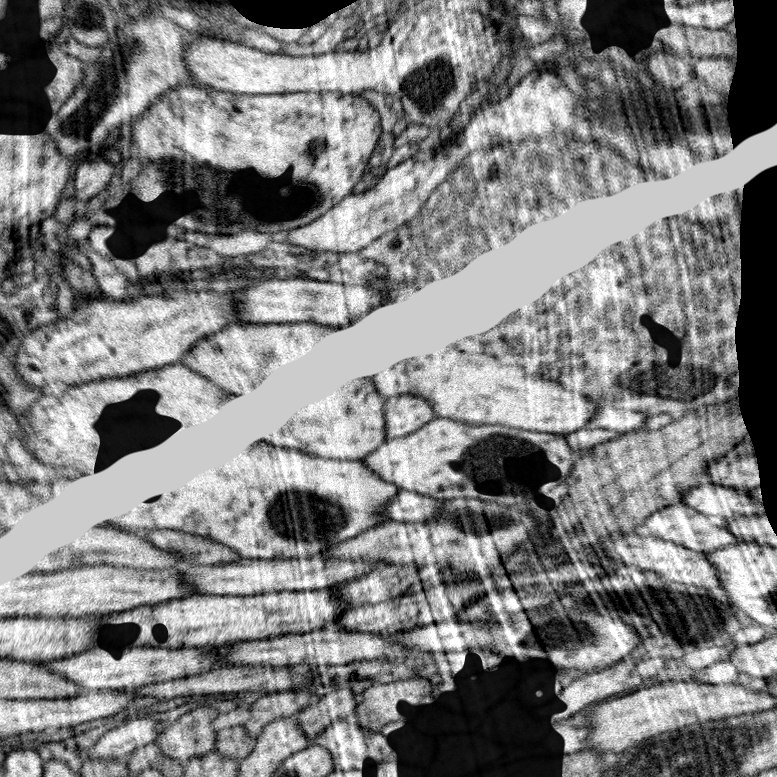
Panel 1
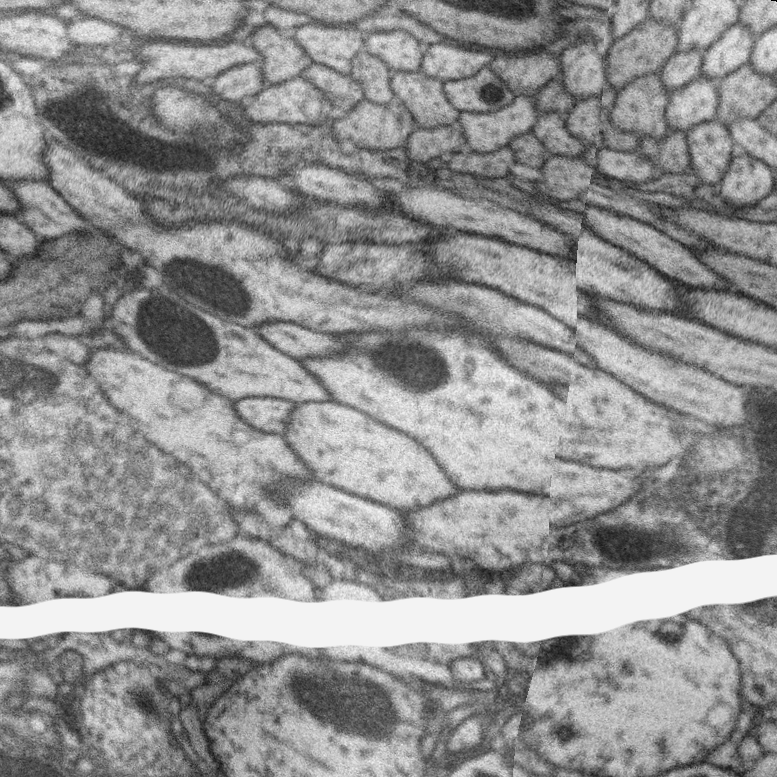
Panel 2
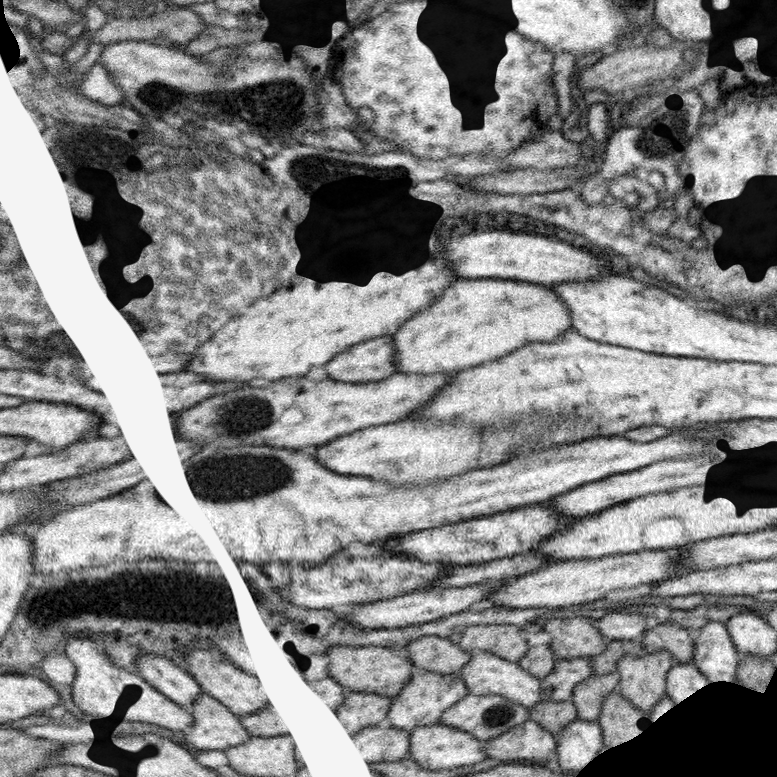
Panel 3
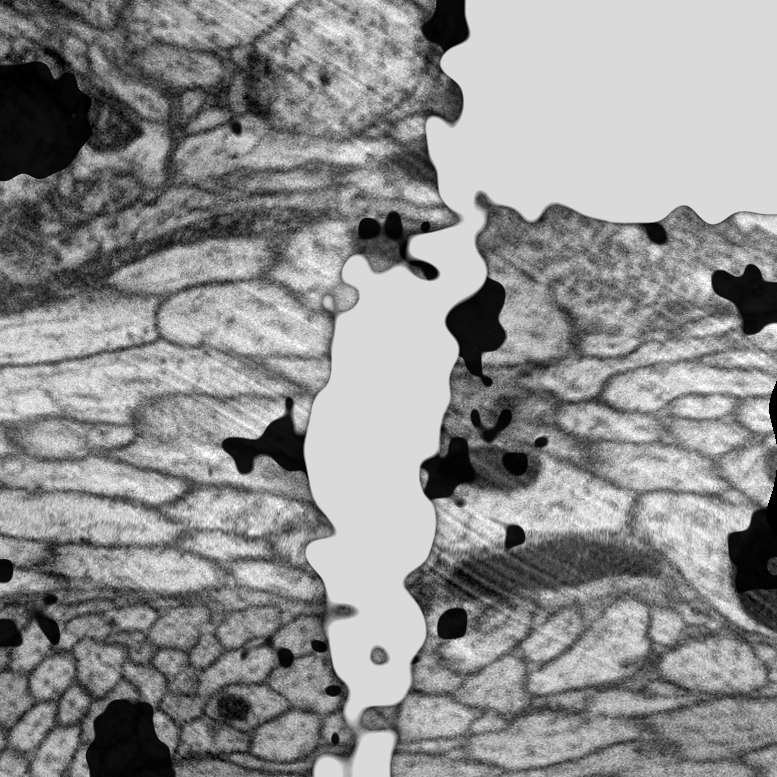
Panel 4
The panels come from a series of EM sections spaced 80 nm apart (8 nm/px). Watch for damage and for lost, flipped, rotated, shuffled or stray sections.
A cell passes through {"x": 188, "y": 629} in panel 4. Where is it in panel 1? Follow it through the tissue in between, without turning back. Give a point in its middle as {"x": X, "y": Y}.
{"x": 192, "y": 736}

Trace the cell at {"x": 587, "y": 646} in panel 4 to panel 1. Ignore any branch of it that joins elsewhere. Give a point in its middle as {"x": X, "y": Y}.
{"x": 617, "y": 679}

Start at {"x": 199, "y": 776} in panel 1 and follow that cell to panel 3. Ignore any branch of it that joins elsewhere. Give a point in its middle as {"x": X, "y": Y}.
{"x": 559, "y": 682}

